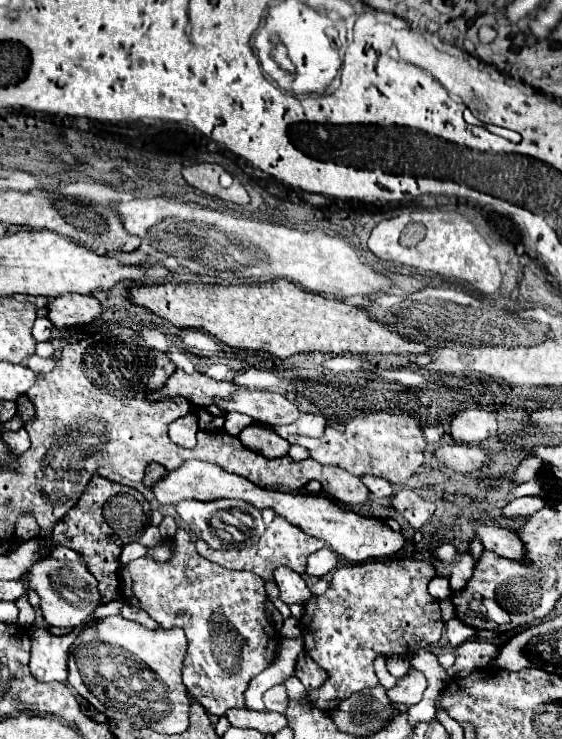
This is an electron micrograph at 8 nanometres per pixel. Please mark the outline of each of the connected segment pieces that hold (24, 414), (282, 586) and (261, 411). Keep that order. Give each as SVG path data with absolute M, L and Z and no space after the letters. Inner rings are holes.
M21 395L15 401L17 405L17 415L24 423L33 420L35 417L35 408L27 395Z
M279 568L275 570L275 582L279 588L279 598L285 604L305 604L311 598L311 592L301 576L295 576L289 568Z
M239 388L239 392L231 400L221 400L217 406L227 412L243 412L273 426L291 424L299 418L299 408L277 392Z

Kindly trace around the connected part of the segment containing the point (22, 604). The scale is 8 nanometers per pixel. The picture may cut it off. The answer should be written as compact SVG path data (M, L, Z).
M27 594L17 602L17 606L21 608L21 612L19 612L19 624L33 624L33 620L35 620L35 610L33 610L33 606L27 602Z

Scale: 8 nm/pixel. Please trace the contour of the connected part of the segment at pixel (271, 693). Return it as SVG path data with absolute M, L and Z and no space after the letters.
M273 686L273 688L269 688L263 694L263 702L265 702L267 710L281 712L285 716L285 712L287 712L287 692L285 692L285 686Z

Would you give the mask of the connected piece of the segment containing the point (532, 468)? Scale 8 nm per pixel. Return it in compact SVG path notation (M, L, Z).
M527 458L527 460L523 460L517 466L517 470L515 470L515 482L517 484L529 482L529 480L541 476L543 470L545 470L545 462L541 458Z

